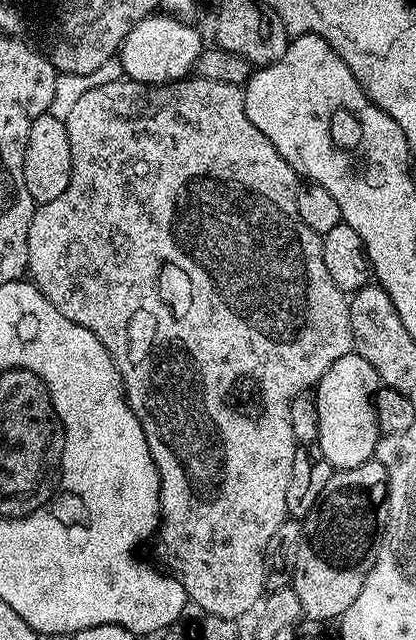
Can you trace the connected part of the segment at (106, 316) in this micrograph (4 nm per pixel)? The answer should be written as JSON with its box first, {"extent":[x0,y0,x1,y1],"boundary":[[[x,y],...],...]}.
{"extent":[27,75,353,620],"boundary":[[[194,75],[188,76],[182,81],[171,81],[168,85],[146,85],[130,79],[110,81],[101,87],[93,87],[89,91],[85,91],[85,95],[81,95],[81,99],[77,99],[77,103],[73,103],[73,111],[69,111],[66,122],[69,131],[69,151],[71,152],[69,187],[65,187],[65,191],[61,191],[61,195],[57,195],[57,199],[38,206],[29,223],[27,267],[30,280],[45,295],[45,299],[49,299],[49,303],[53,303],[53,307],[57,307],[57,311],[61,311],[61,315],[65,315],[65,319],[73,319],[73,323],[85,327],[85,331],[93,331],[93,335],[97,335],[97,339],[101,339],[101,343],[109,351],[109,355],[121,375],[127,403],[137,415],[137,419],[145,431],[145,439],[149,443],[153,463],[159,472],[157,542],[159,541],[159,553],[163,556],[164,563],[168,565],[164,566],[183,584],[192,606],[196,605],[197,608],[203,609],[202,612],[209,616],[220,616],[229,620],[243,619],[243,616],[251,608],[254,610],[260,604],[261,598],[264,596],[268,573],[265,550],[277,529],[289,517],[286,496],[289,495],[289,481],[293,479],[293,463],[297,452],[297,442],[293,435],[291,420],[289,420],[289,407],[293,403],[293,399],[297,399],[297,395],[314,390],[319,380],[325,375],[325,371],[329,371],[329,367],[333,367],[333,363],[337,363],[337,359],[341,359],[353,349],[348,294],[339,290],[337,283],[333,283],[333,278],[329,276],[329,271],[325,268],[322,236],[314,233],[309,227],[305,227],[305,223],[301,223],[301,215],[297,215],[297,191],[301,184],[299,174],[293,167],[289,167],[289,163],[285,163],[285,159],[281,159],[277,147],[273,147],[273,143],[269,143],[269,139],[265,139],[265,135],[261,135],[261,131],[257,131],[257,127],[253,127],[253,123],[249,123],[249,115],[245,115],[245,99],[240,86]]]}

